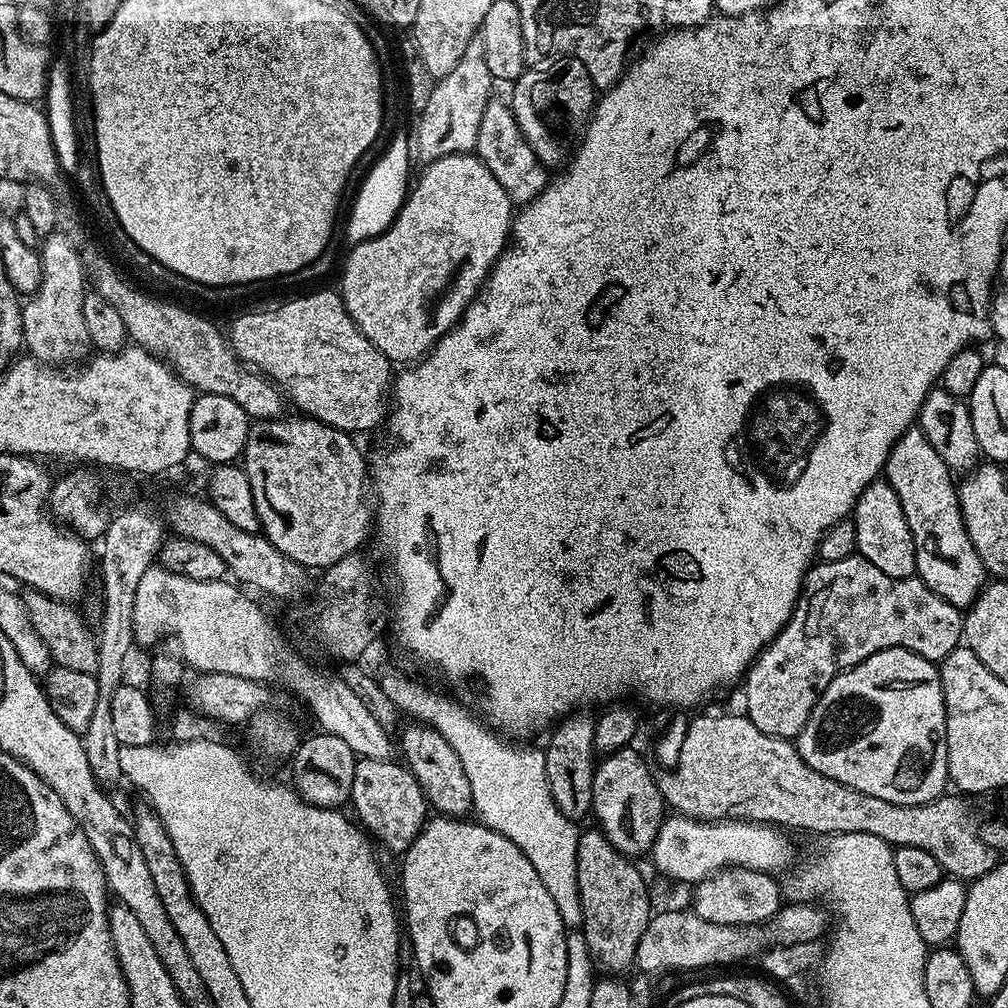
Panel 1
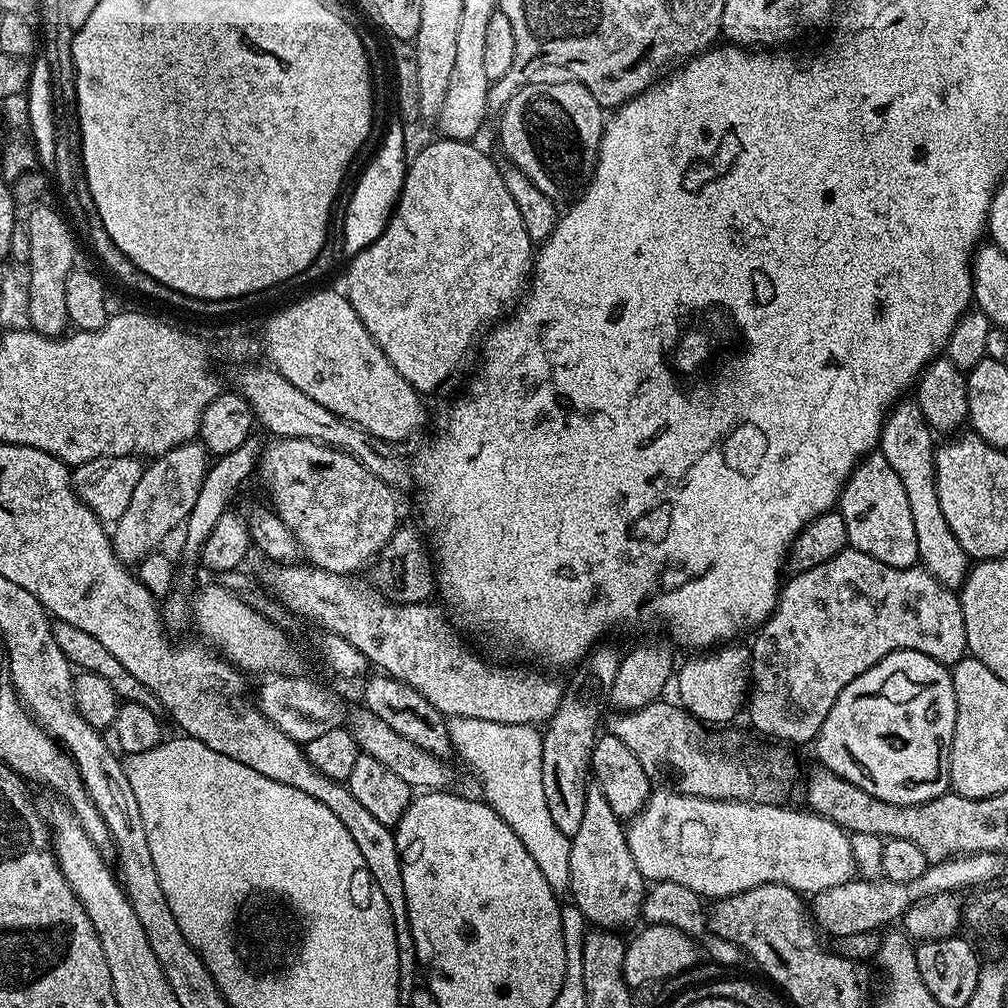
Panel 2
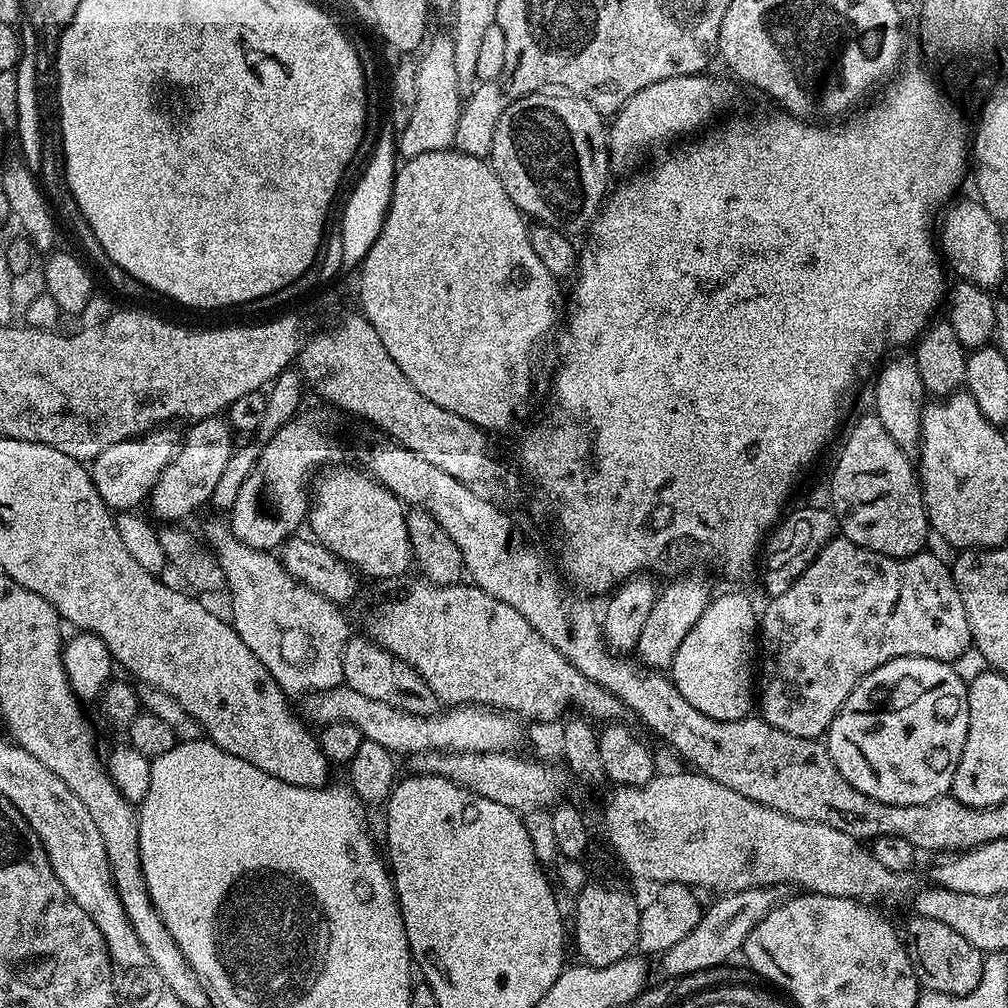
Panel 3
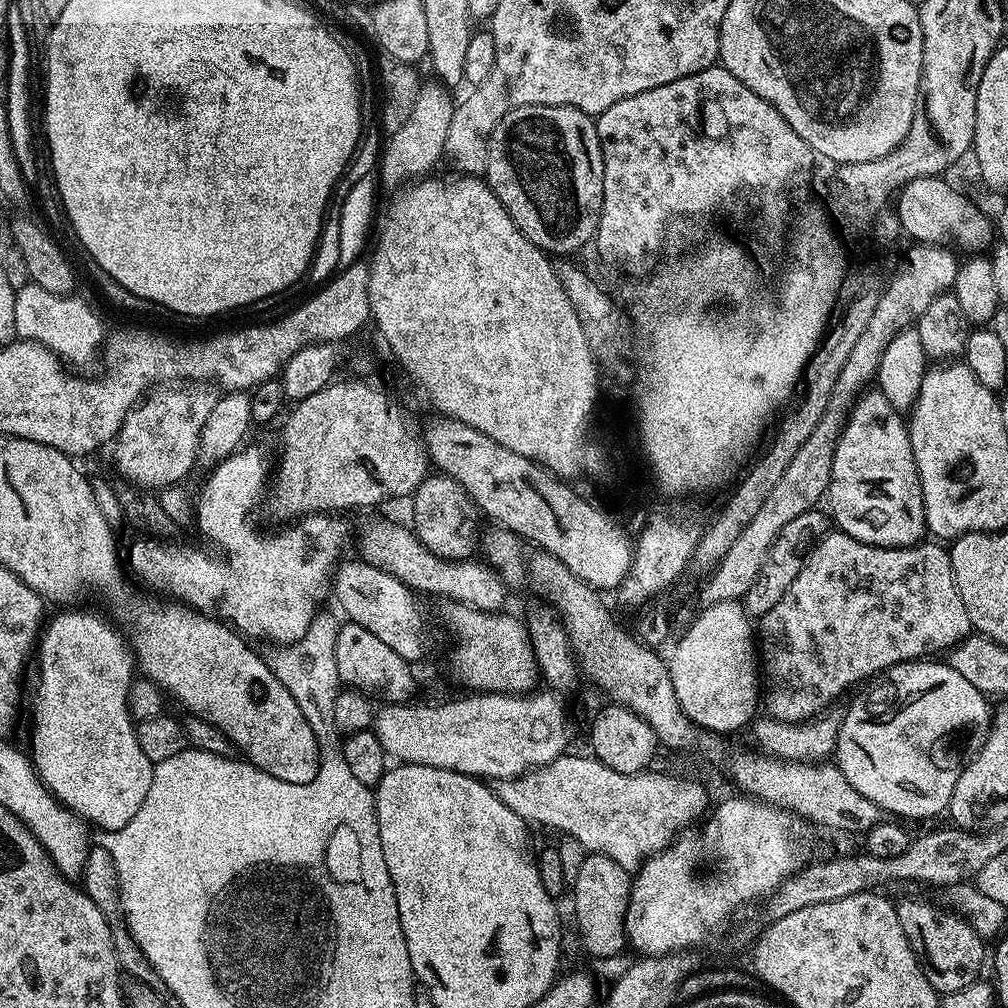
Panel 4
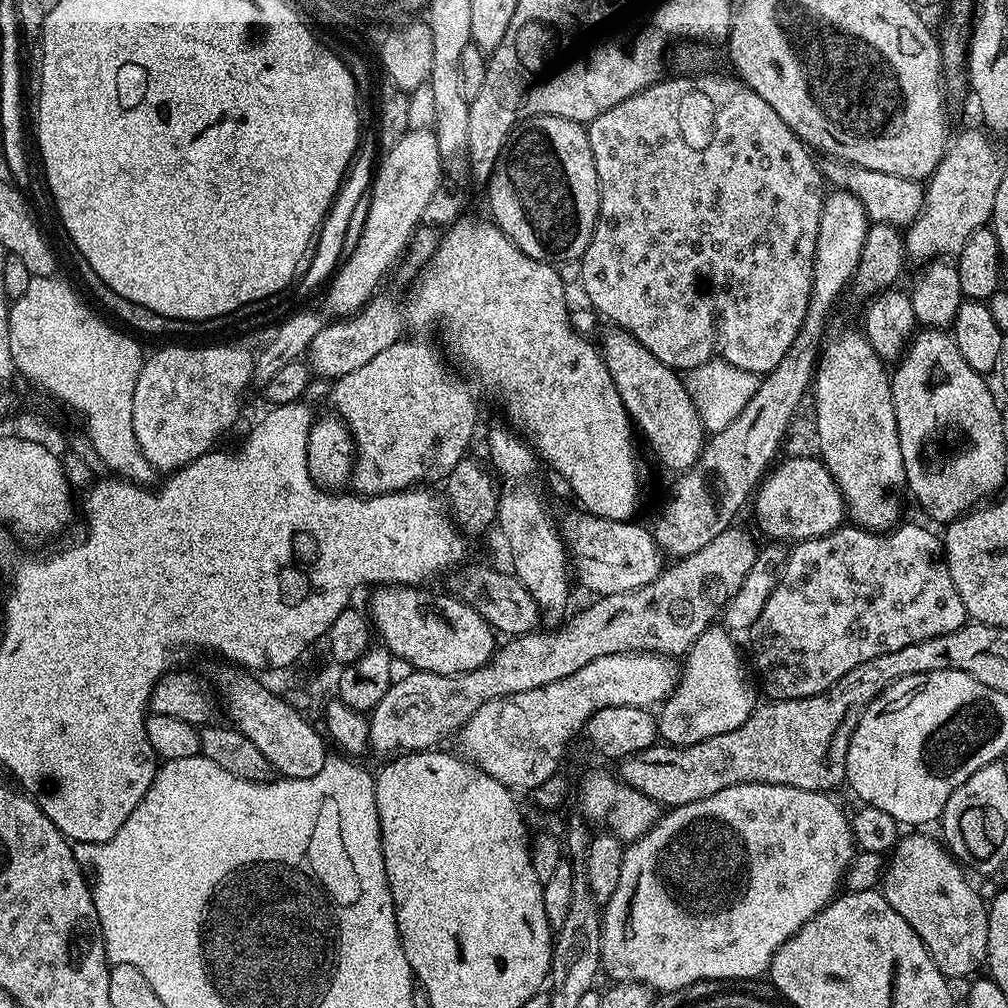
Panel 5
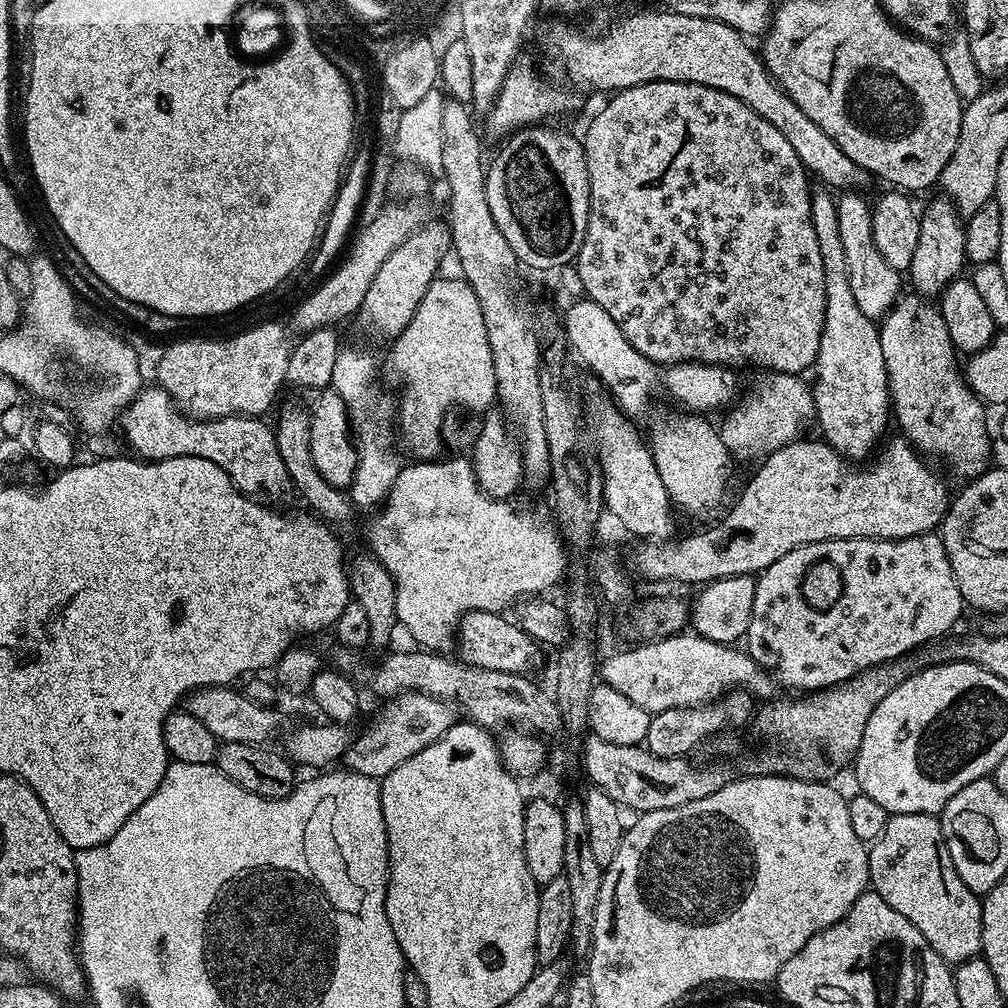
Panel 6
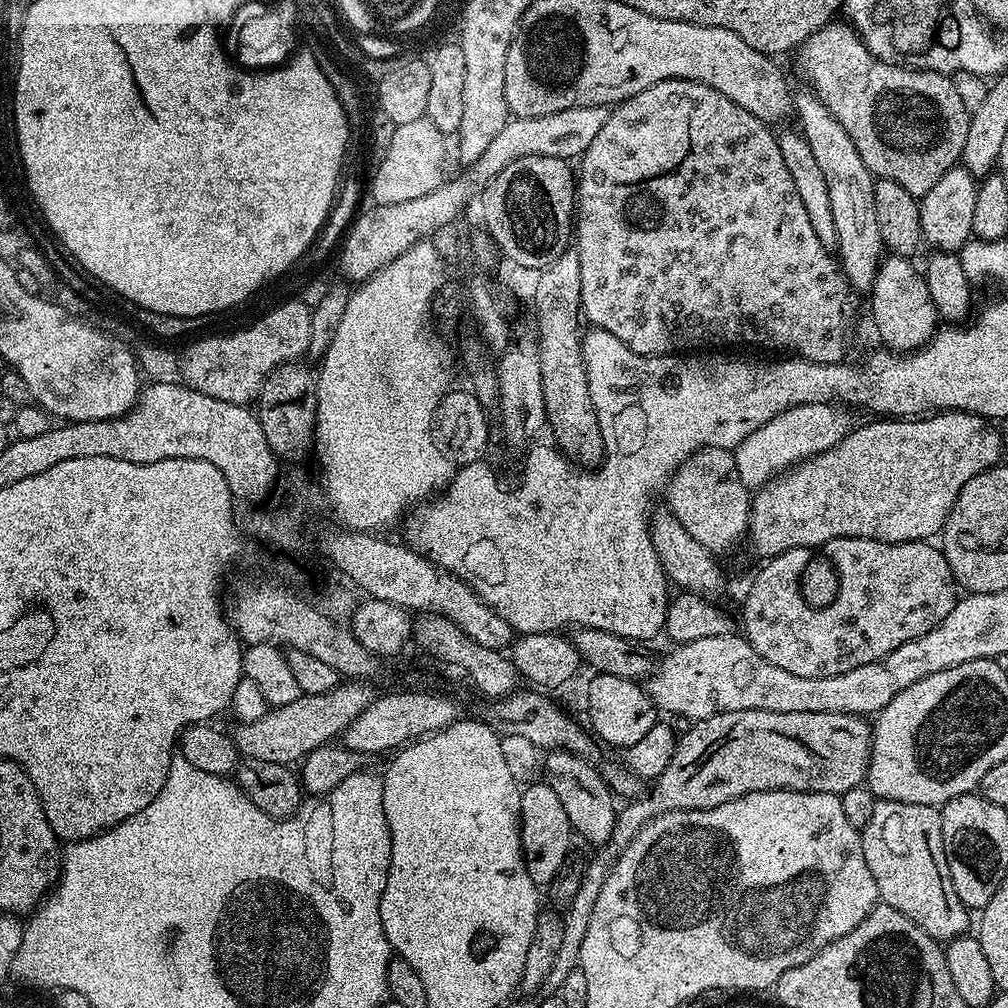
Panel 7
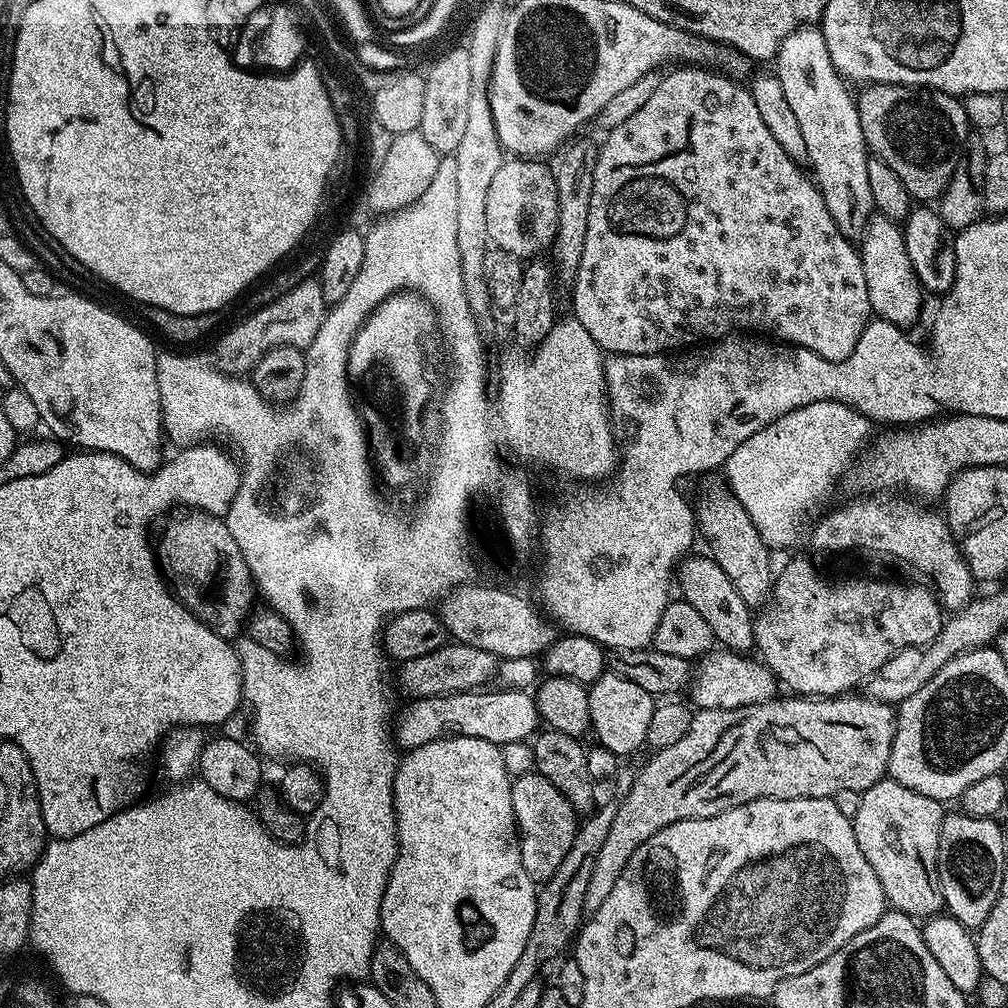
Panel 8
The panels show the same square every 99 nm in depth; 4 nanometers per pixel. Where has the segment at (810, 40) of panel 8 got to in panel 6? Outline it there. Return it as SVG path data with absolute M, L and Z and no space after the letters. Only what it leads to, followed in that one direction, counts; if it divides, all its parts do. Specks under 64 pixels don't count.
M848 190L837 199L838 230L842 234L842 250L846 250L846 270L850 274L850 290L858 301L862 314L879 322L896 305L896 300L902 294L900 288L902 274L894 270L894 266L890 266L882 258L878 246L874 246L872 210L869 201L864 201L860 195L859 191Z

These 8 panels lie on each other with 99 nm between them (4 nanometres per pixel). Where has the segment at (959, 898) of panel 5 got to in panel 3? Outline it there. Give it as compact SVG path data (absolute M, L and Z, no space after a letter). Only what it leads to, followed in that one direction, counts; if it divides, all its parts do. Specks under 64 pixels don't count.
M913 915L911 919L912 921L908 924L908 932L912 937L907 937L906 947L917 980L929 992L941 992L951 996L970 994L970 990L974 990L982 978L982 966L984 965L982 953L974 946L970 946L970 942L966 942L966 938L962 938L962 934L950 930L950 926L944 925L943 922L934 922L934 918L918 915Z

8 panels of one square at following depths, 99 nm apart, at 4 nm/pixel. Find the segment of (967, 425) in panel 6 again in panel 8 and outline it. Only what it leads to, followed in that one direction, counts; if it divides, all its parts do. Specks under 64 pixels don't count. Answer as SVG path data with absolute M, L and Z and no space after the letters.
M873 215L868 221L864 237L858 242L858 251L862 258L862 270L866 274L866 290L870 294L873 313L902 330L911 329L911 324L920 316L926 293L914 274L910 254L906 254L903 227L890 218Z

